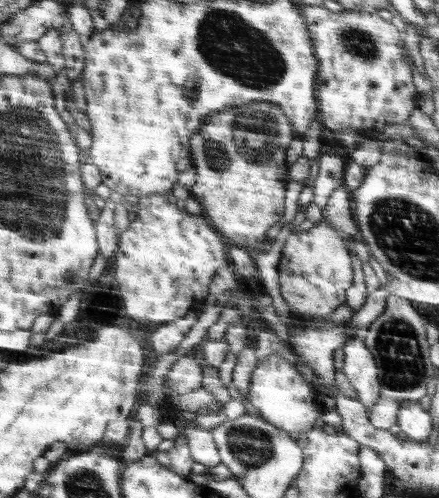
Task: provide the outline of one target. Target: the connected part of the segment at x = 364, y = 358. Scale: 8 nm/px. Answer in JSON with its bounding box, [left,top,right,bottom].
[342,337,381,412]

